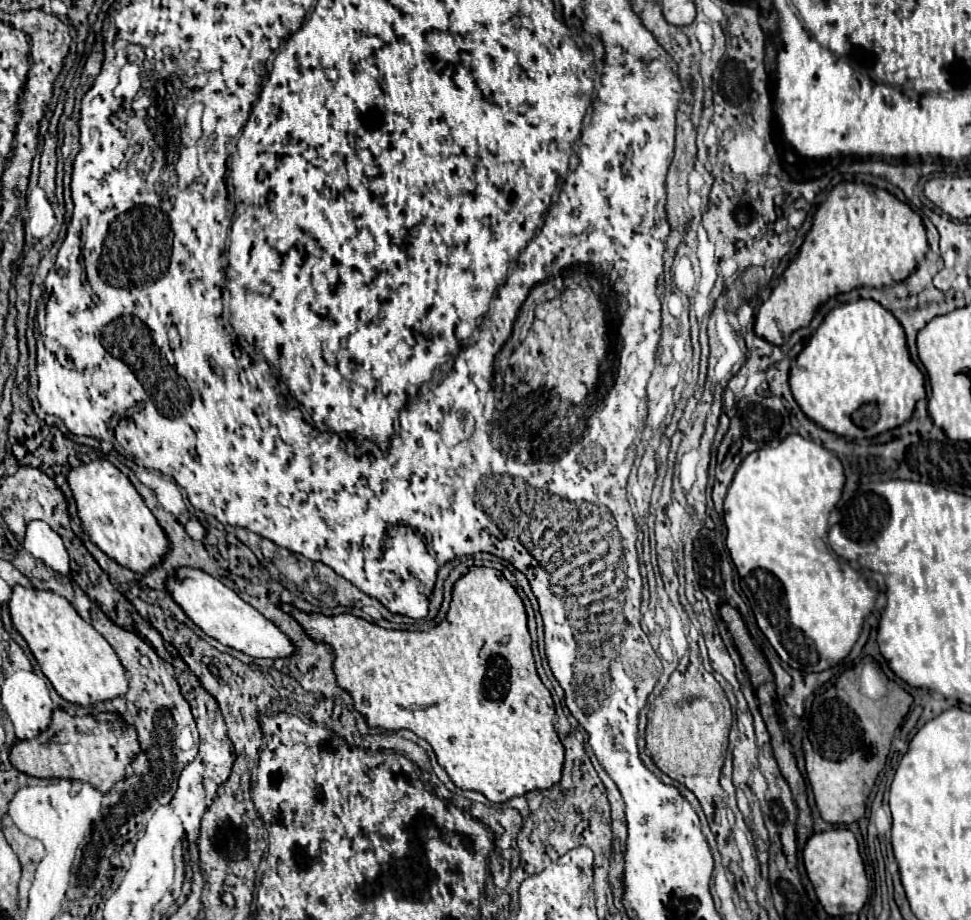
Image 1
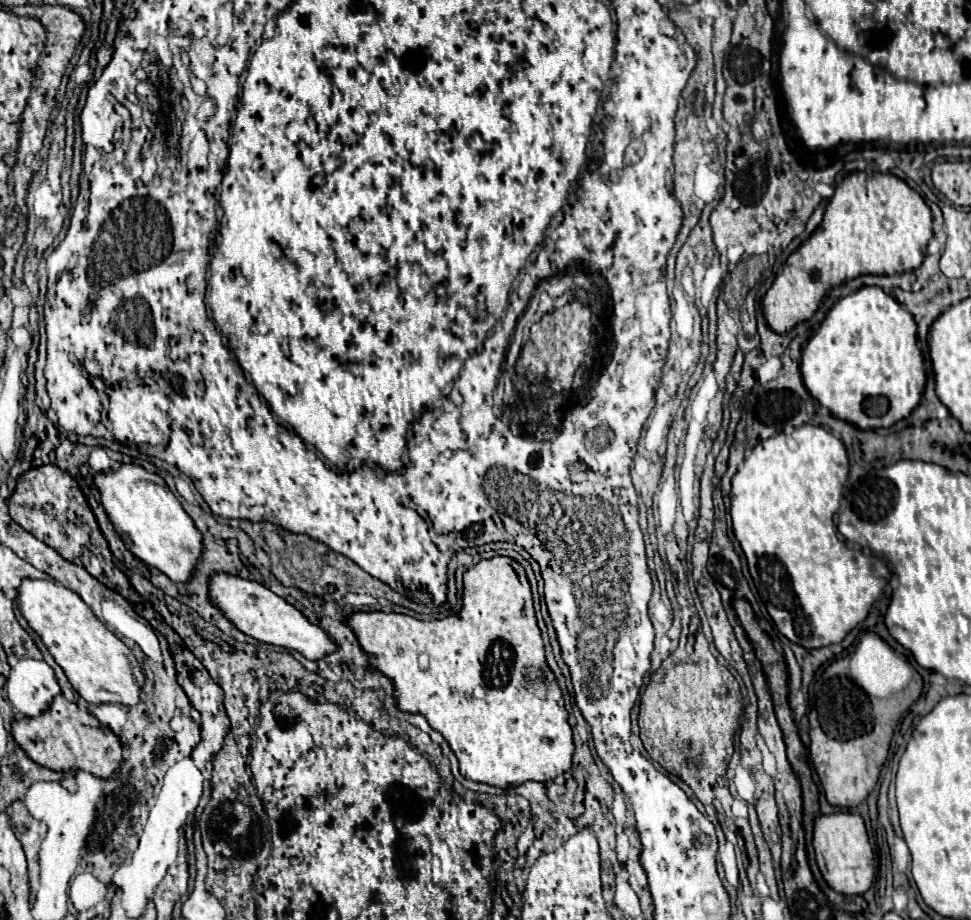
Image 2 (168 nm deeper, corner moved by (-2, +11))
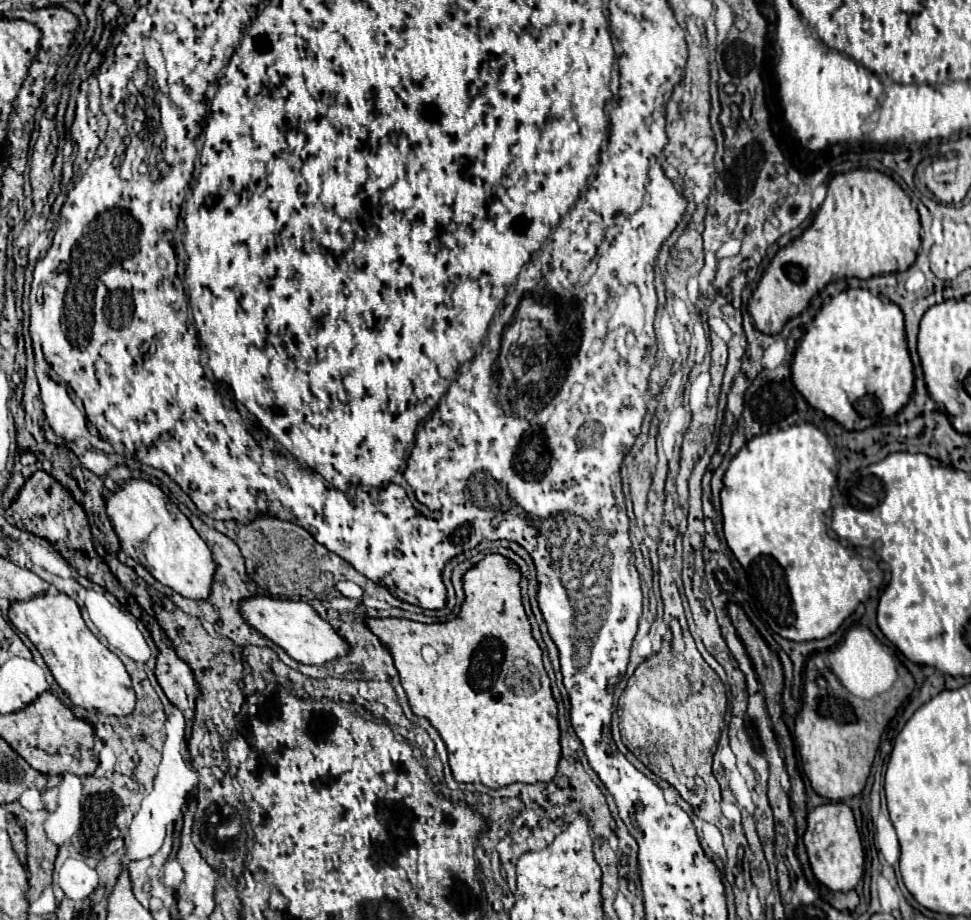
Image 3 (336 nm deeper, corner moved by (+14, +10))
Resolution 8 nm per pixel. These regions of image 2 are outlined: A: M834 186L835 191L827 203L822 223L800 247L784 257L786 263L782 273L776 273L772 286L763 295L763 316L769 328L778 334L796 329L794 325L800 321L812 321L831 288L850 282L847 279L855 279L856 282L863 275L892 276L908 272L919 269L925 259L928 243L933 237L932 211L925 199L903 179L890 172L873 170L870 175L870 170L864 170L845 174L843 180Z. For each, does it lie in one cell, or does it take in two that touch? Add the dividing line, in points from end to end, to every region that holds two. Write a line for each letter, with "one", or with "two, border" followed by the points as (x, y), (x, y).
A: one

